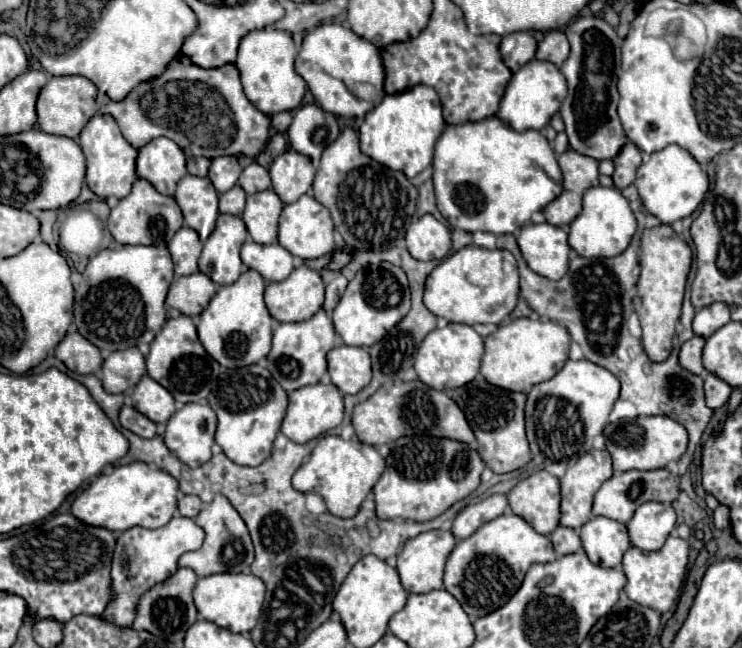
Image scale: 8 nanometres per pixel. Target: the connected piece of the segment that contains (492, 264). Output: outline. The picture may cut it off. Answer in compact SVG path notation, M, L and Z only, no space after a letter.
M465 246L433 268L425 282L423 304L453 324L501 324L519 300L517 260L509 250Z

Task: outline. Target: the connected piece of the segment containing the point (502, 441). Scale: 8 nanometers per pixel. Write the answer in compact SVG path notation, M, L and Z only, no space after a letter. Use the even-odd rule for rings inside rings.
M481 374L475 376L473 382L467 386L455 388L451 396L457 406L463 410L471 430L475 432L475 438L479 442L479 456L483 462L495 472L495 474L505 474L523 468L531 460L529 444L525 438L525 420L523 420L523 410L525 410L525 394L509 392L503 388L497 388L493 384L487 384Z

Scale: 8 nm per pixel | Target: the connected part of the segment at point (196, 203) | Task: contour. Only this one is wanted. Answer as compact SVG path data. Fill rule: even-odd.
M187 174L183 180L179 180L173 198L179 202L179 208L183 210L185 224L199 234L201 242L205 242L207 236L213 232L215 220L219 216L217 194L211 186L211 180Z

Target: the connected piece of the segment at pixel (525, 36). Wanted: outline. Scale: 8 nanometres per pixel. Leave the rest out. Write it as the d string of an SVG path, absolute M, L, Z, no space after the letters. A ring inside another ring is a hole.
M531 32L507 34L507 36L503 36L499 50L501 50L501 58L503 58L505 66L511 72L515 72L521 66L525 66L529 60L533 60L535 50L537 50L537 42Z

